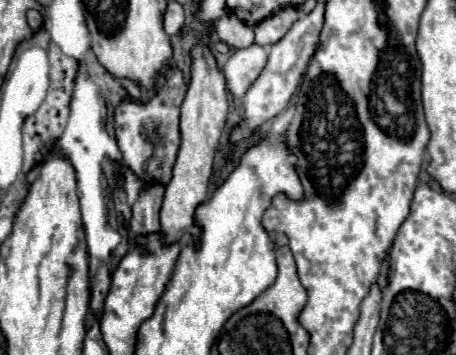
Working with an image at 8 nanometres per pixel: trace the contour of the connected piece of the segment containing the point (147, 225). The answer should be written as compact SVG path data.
M150 185L148 189L140 191L138 201L132 207L132 221L128 227L128 243L136 245L136 237L140 233L156 233L160 229L160 207L162 207L164 187L162 185Z

